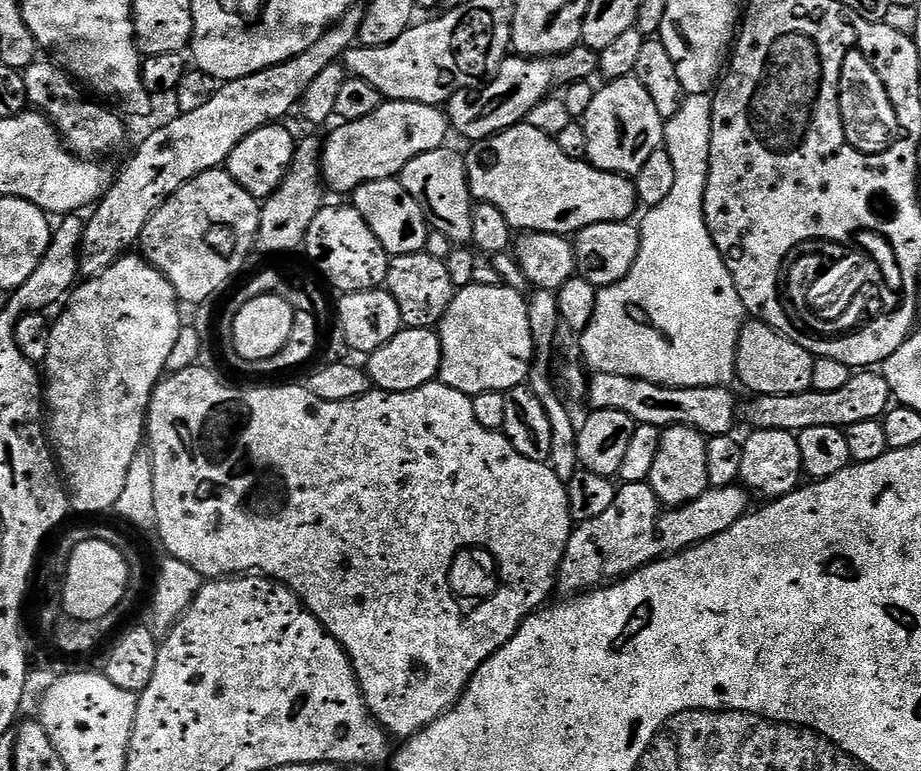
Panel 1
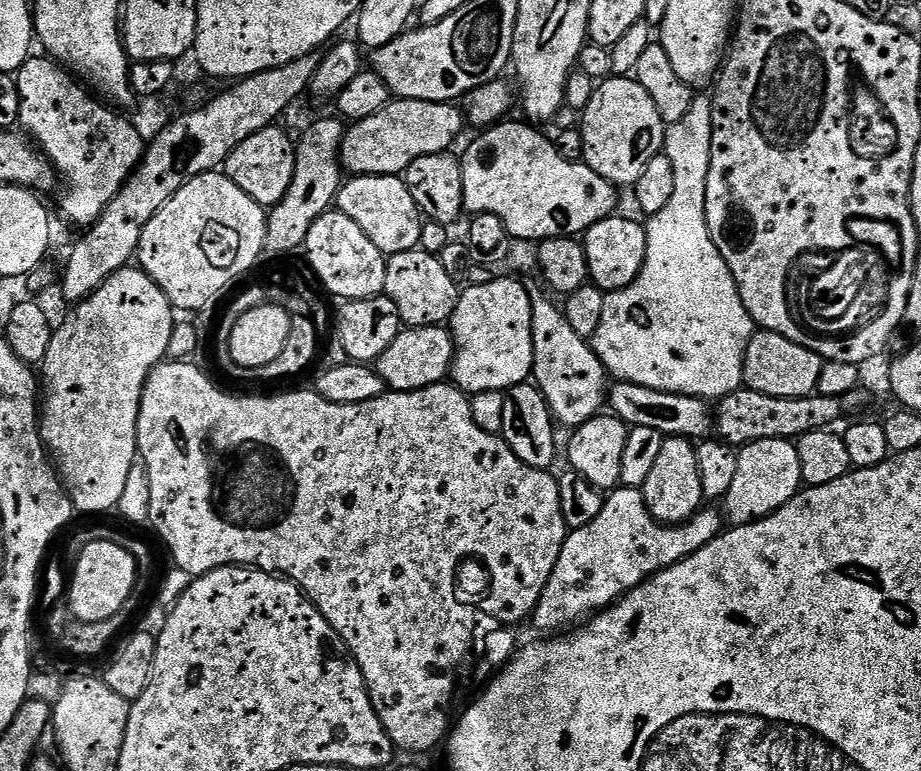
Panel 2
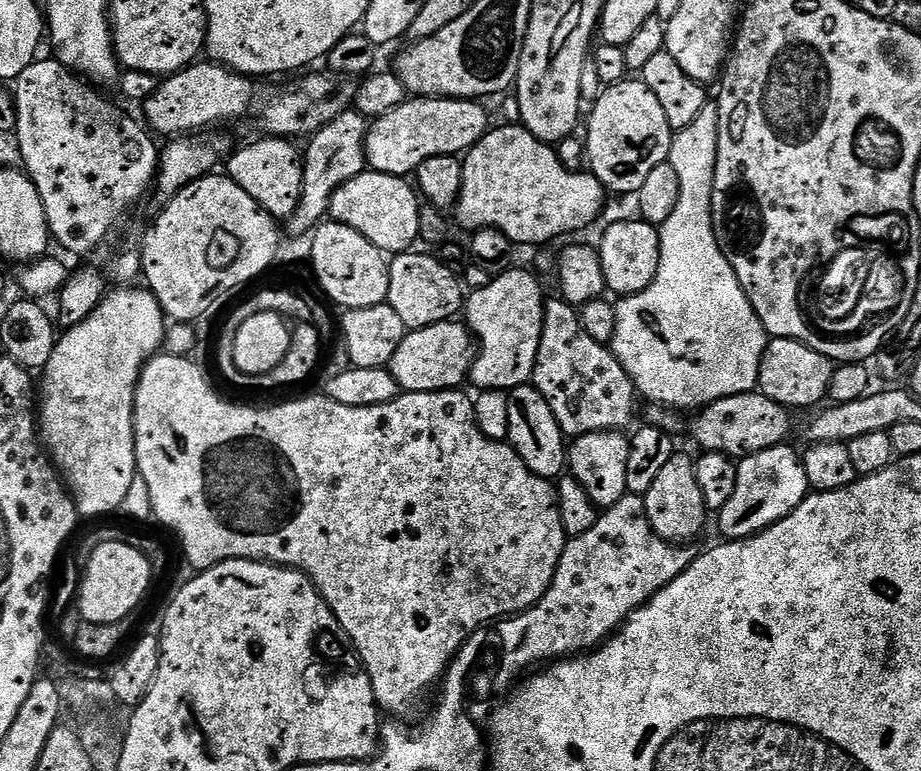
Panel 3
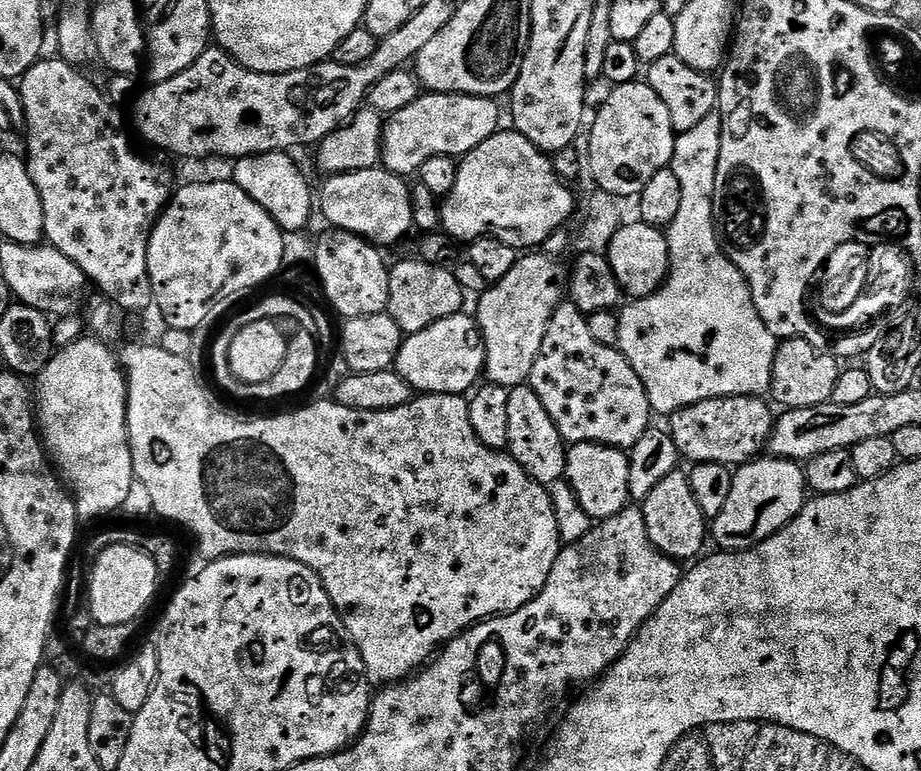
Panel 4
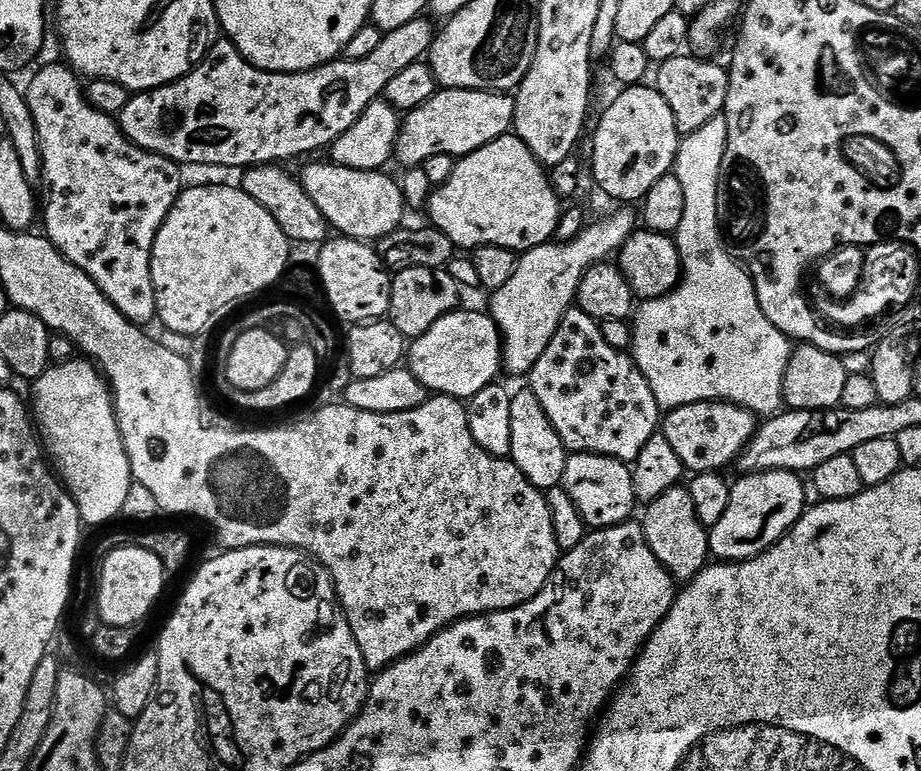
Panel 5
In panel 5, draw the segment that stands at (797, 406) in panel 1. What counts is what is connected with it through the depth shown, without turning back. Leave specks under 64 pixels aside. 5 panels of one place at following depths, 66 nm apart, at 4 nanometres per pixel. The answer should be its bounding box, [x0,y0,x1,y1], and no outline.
[662,400,758,473]

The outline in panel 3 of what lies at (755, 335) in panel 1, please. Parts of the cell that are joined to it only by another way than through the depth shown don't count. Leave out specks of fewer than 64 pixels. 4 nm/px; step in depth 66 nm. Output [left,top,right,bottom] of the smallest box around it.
[758,336,833,410]

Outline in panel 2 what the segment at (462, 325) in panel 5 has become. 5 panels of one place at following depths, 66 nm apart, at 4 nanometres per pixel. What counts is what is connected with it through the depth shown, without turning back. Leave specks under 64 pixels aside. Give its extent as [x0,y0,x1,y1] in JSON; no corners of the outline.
[374,327,456,392]

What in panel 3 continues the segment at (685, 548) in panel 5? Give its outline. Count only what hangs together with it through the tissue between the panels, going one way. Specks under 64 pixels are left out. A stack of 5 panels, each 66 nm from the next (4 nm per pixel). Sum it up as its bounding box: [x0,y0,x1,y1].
[643,454,710,546]

